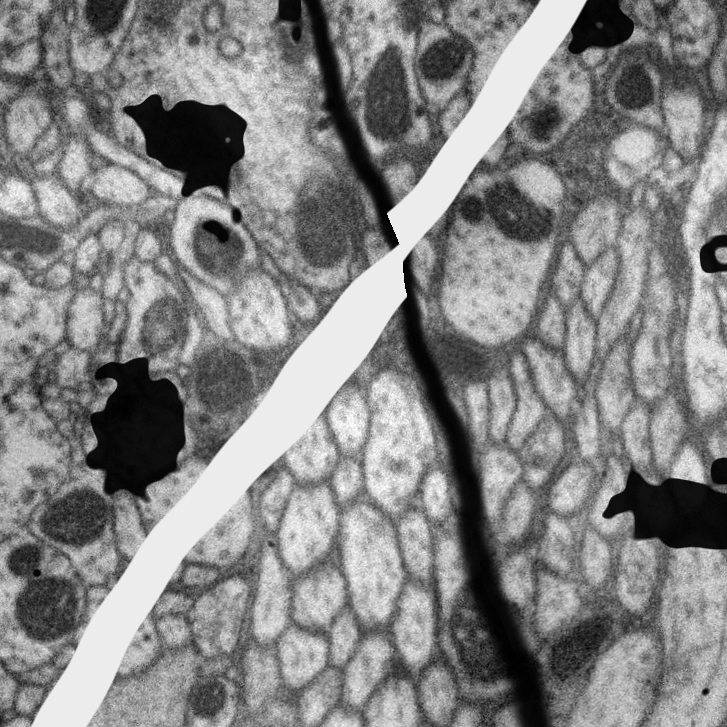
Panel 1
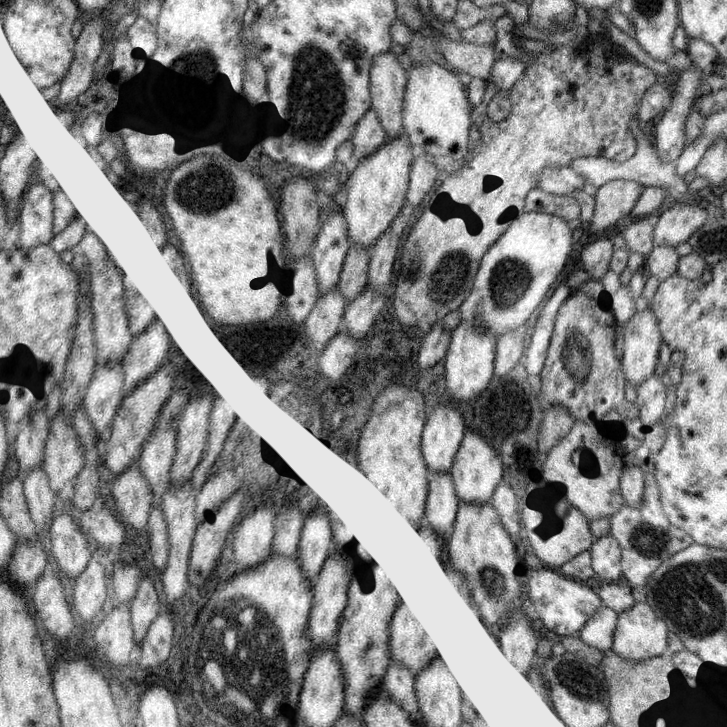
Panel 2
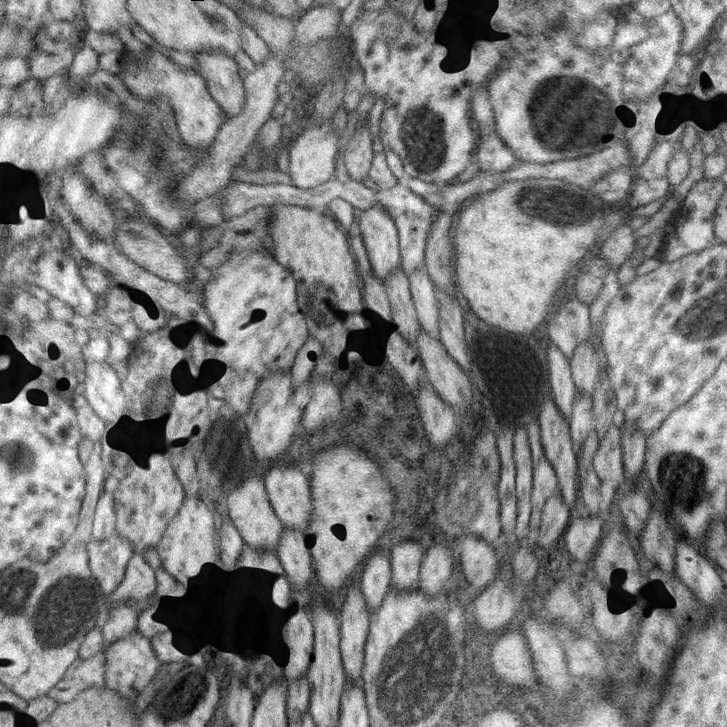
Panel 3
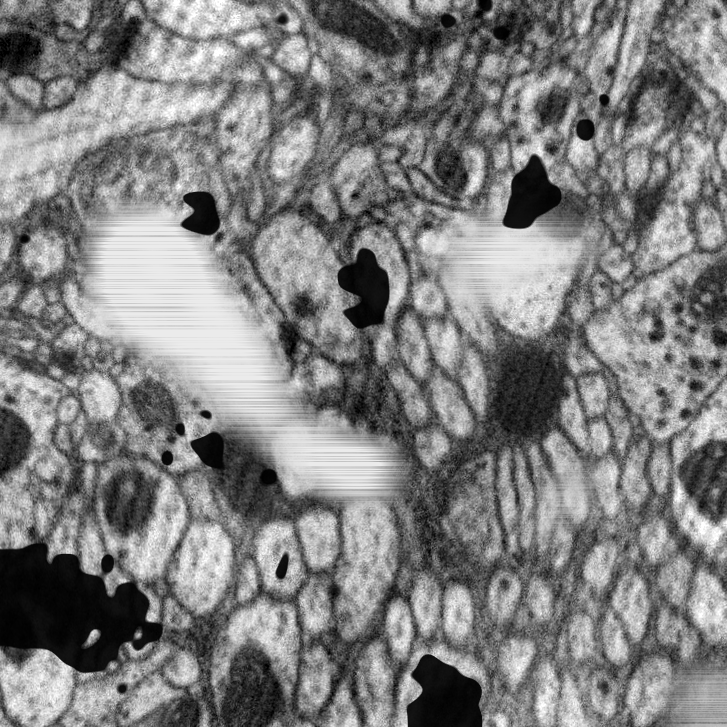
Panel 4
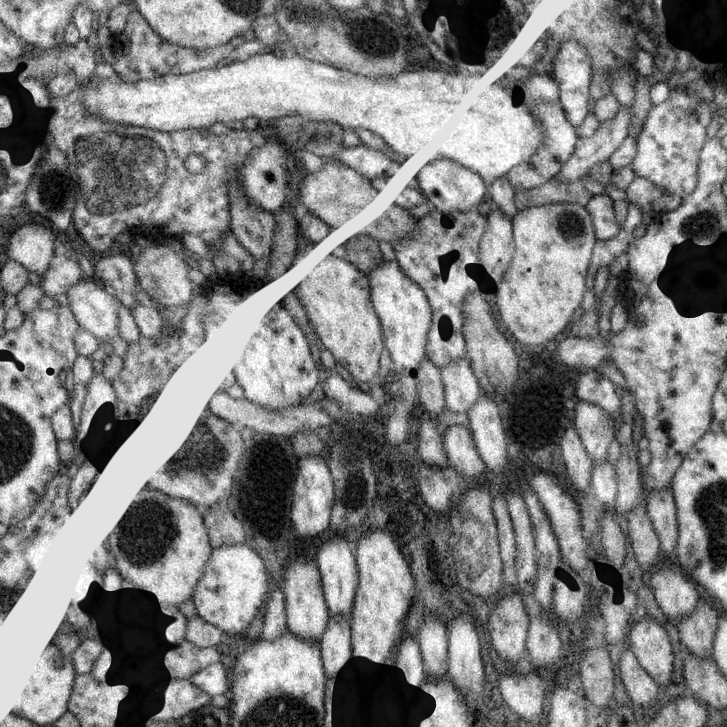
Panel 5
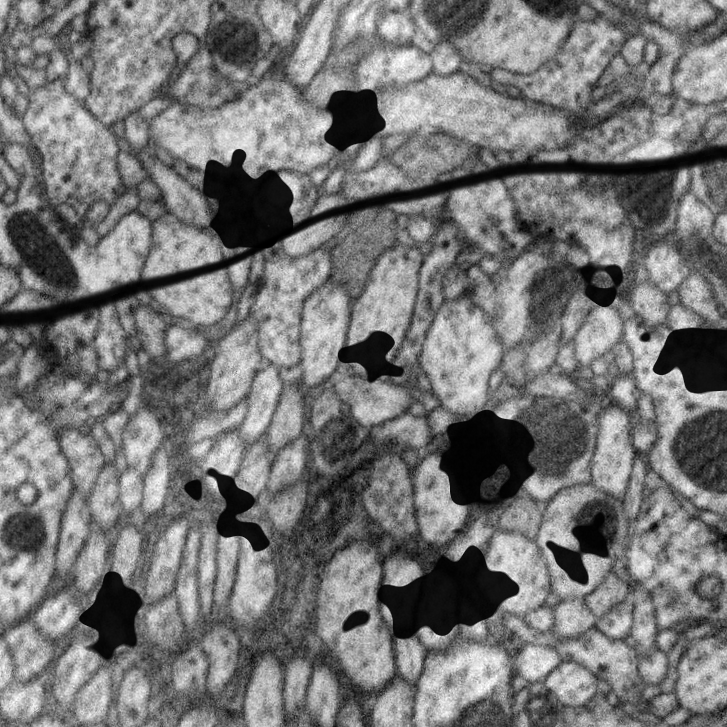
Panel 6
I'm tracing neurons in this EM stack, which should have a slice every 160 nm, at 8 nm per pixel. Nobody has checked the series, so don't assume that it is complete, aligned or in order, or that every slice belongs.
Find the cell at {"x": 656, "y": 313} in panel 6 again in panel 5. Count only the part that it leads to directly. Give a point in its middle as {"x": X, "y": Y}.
{"x": 64, "y": 272}

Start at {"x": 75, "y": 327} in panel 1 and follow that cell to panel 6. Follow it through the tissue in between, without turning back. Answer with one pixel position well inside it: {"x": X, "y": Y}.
{"x": 611, "y": 466}

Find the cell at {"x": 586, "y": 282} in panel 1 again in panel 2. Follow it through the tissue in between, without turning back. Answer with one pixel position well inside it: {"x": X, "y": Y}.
{"x": 111, "y": 344}

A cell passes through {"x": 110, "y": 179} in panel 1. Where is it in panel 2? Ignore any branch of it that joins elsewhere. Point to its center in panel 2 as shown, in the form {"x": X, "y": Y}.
{"x": 614, "y": 200}

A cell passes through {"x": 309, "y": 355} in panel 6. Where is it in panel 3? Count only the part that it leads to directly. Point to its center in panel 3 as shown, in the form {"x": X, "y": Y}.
{"x": 381, "y": 241}

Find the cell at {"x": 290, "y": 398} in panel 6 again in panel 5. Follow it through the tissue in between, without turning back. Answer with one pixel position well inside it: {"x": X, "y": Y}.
{"x": 430, "y": 392}

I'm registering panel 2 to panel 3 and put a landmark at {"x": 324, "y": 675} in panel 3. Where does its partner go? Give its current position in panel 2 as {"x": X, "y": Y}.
{"x": 364, "y": 694}

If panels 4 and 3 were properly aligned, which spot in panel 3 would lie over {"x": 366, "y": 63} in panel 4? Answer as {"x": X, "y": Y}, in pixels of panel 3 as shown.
{"x": 339, "y": 88}

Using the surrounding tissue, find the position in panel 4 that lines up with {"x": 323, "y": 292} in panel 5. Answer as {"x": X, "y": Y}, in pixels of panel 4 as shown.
{"x": 304, "y": 277}

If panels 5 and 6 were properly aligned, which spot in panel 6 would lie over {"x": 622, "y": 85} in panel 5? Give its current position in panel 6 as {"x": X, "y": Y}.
{"x": 119, "y": 85}

